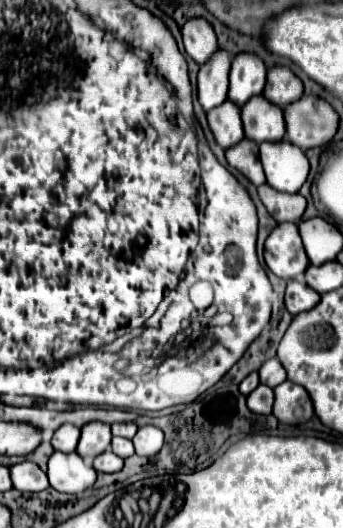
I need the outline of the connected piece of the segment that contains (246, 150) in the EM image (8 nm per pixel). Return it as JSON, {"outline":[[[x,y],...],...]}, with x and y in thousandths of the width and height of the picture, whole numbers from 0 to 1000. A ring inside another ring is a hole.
{"outline":[[[711,261],[706,269],[694,269],[694,277],[671,277],[671,284],[659,284],[659,303],[746,352],[776,345],[764,311],[752,307],[752,269],[729,269],[729,261]]]}

